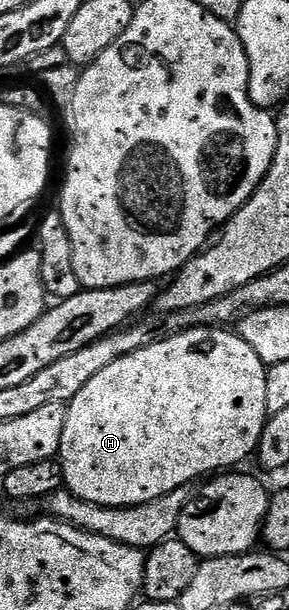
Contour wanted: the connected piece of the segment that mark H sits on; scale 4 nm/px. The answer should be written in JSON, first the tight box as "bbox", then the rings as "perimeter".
{"bbox":[57,326,269,507],"perimeter":[[[222,326],[190,327],[189,330],[181,331],[176,335],[160,337],[154,343],[145,345],[143,349],[137,349],[113,361],[113,365],[105,365],[105,369],[101,369],[101,373],[97,373],[93,381],[89,381],[89,385],[85,385],[85,389],[81,389],[81,393],[77,393],[77,397],[73,397],[70,403],[66,404],[65,433],[61,433],[61,445],[57,456],[57,462],[63,468],[66,490],[93,505],[106,507],[145,505],[145,501],[153,501],[173,489],[194,484],[194,479],[202,480],[212,473],[234,468],[231,467],[234,463],[239,463],[250,455],[252,458],[256,454],[259,438],[269,418],[265,405],[266,376],[267,367],[261,361],[261,357],[257,357],[257,353],[249,349],[247,342],[238,333],[224,329]]]}

